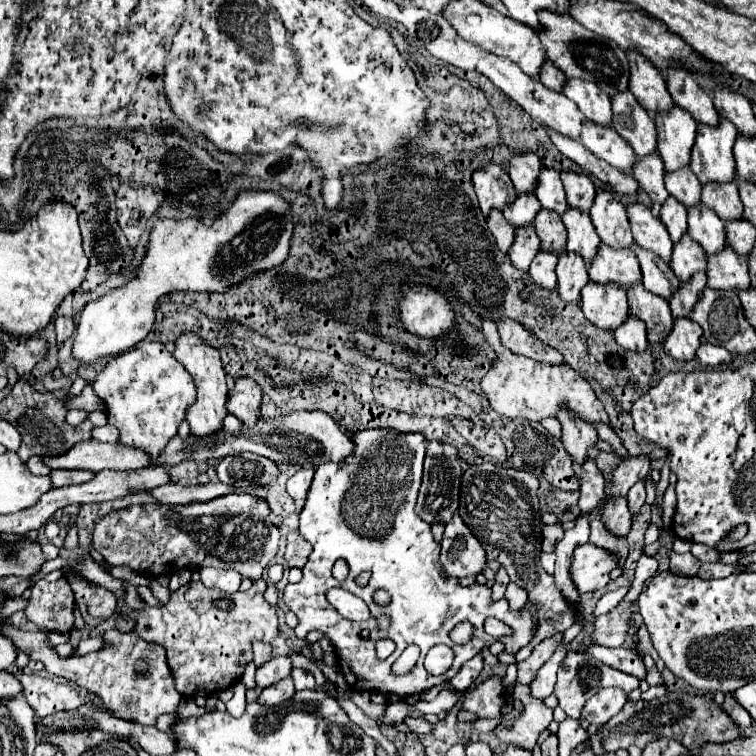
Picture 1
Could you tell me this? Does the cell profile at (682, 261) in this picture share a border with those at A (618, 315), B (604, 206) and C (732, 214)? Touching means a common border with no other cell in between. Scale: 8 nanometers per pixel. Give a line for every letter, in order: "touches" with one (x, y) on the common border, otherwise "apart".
A: apart
B: apart
C: apart

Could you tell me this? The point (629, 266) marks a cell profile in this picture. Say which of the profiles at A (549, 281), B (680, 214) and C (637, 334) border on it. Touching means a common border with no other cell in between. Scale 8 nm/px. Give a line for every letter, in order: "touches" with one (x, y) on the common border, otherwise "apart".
A: apart
B: apart
C: apart

